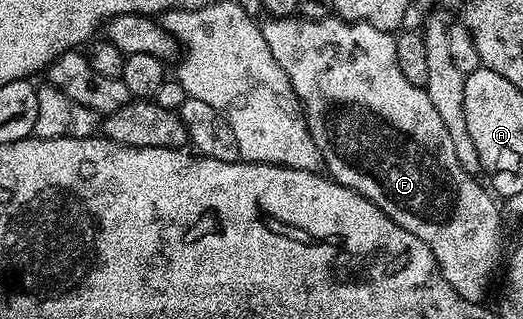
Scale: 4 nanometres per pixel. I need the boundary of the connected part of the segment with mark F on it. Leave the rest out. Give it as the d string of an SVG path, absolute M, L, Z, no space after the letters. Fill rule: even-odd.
M298 16L268 17L266 21L262 23L265 44L269 44L269 52L273 52L273 60L277 60L277 64L281 64L285 76L289 76L289 84L293 88L293 92L299 97L303 108L303 117L307 120L307 130L311 133L313 144L317 144L325 170L327 166L326 173L342 186L348 186L350 190L356 190L361 196L368 198L373 205L381 208L381 212L385 212L385 216L389 216L397 225L405 228L405 232L417 236L417 240L421 240L429 248L429 252L433 252L442 281L449 283L465 300L482 303L483 297L487 294L487 281L494 276L495 269L500 269L501 259L505 254L505 248L503 250L504 215L501 213L500 203L493 197L492 191L484 183L483 187L481 183L477 182L479 180L476 175L465 172L465 168L461 168L461 160L457 160L453 140L449 140L449 132L445 132L445 123L437 113L437 108L433 108L433 100L429 100L426 89L417 84L409 84L409 80L405 80L405 76L397 64L396 35L389 30L373 28L373 24L346 22L345 19L338 16L321 19Z

